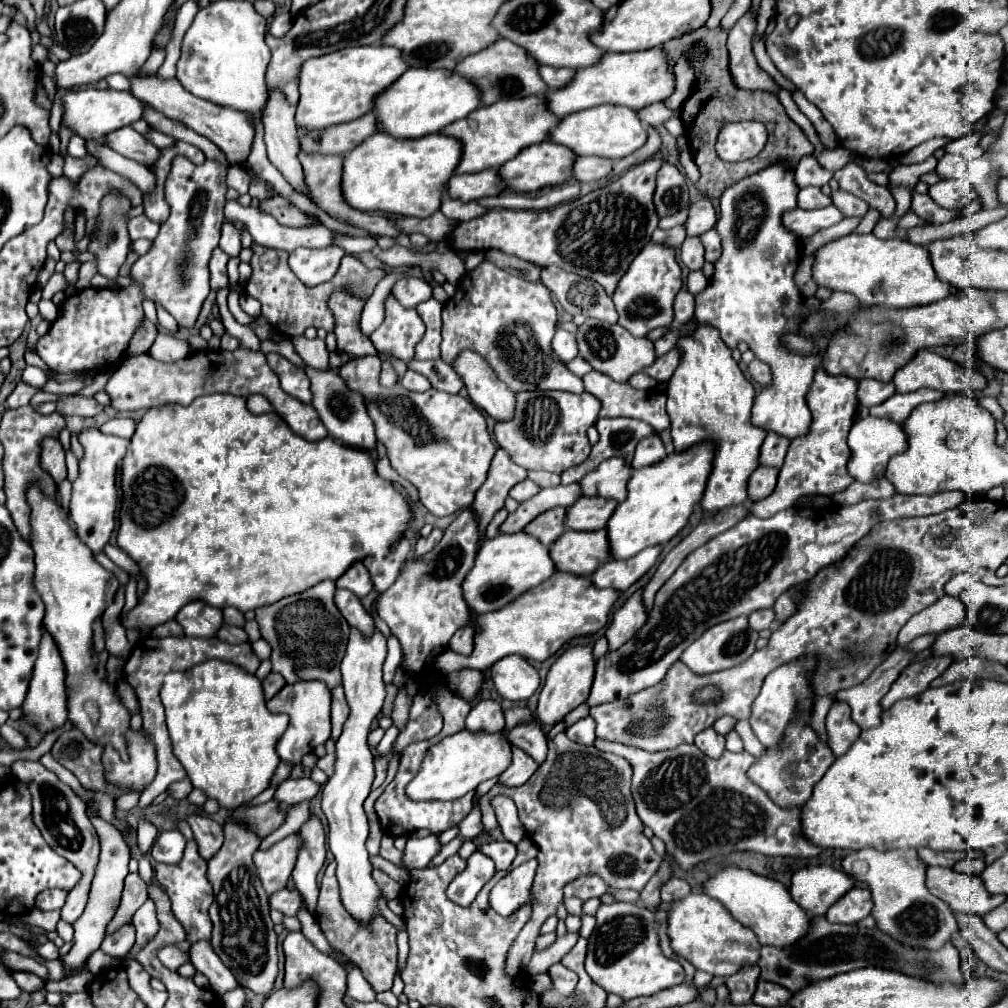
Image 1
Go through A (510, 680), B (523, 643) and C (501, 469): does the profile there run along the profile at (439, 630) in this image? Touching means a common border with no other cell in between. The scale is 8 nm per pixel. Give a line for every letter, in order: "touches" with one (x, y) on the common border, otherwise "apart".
A: apart
B: touches (433, 660)
C: touches (476, 524)

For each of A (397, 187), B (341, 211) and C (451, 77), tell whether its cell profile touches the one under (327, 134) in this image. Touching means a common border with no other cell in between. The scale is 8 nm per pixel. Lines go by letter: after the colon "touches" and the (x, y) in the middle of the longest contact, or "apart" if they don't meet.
A: touches (361, 142)
B: touches (322, 153)
C: touches (376, 120)

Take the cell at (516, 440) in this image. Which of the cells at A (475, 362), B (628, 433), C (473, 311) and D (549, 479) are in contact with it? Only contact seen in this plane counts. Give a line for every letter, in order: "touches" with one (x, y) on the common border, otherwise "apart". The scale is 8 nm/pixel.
A: touches (513, 411)
B: touches (580, 463)
C: touches (552, 390)
D: touches (545, 471)

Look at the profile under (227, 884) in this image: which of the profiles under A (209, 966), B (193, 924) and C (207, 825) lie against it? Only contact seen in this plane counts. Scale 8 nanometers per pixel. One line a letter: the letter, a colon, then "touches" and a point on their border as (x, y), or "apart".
A: touches (223, 962)
B: touches (212, 899)
C: touches (222, 844)

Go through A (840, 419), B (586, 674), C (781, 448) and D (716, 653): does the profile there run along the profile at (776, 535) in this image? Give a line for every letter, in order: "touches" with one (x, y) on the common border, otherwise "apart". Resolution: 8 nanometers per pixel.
A: touches (767, 517)
B: touches (592, 682)
C: apart
D: touches (708, 629)

